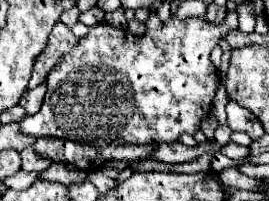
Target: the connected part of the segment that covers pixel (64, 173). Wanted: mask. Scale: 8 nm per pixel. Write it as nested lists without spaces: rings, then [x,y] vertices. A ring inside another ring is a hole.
[[[54,163],[39,174],[39,179],[69,185],[70,183],[81,183],[86,179],[86,175],[86,171],[80,171],[72,165]]]

